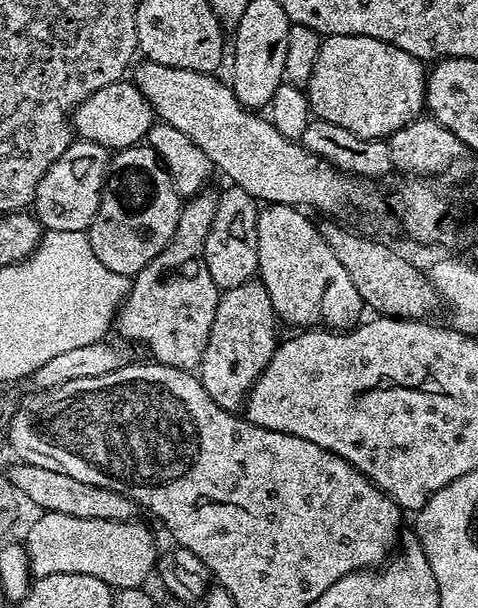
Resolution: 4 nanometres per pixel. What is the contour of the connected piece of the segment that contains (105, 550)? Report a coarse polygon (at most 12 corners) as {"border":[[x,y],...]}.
{"border":[[41,512],[33,578],[82,573],[120,590],[157,568],[140,521]]}

